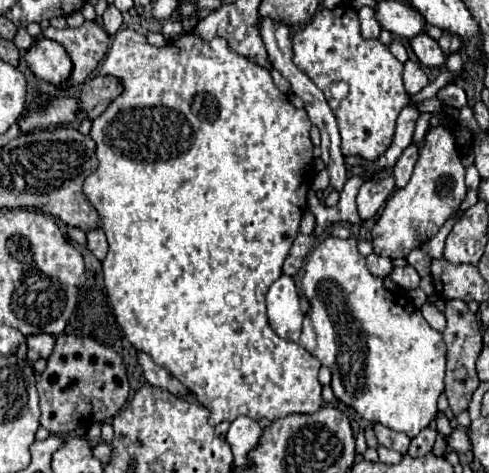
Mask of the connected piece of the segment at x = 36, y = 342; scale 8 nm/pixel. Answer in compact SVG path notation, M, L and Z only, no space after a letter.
M34 334L28 336L28 360L34 362L38 358L48 360L48 356L52 354L54 348L54 336L50 334Z

